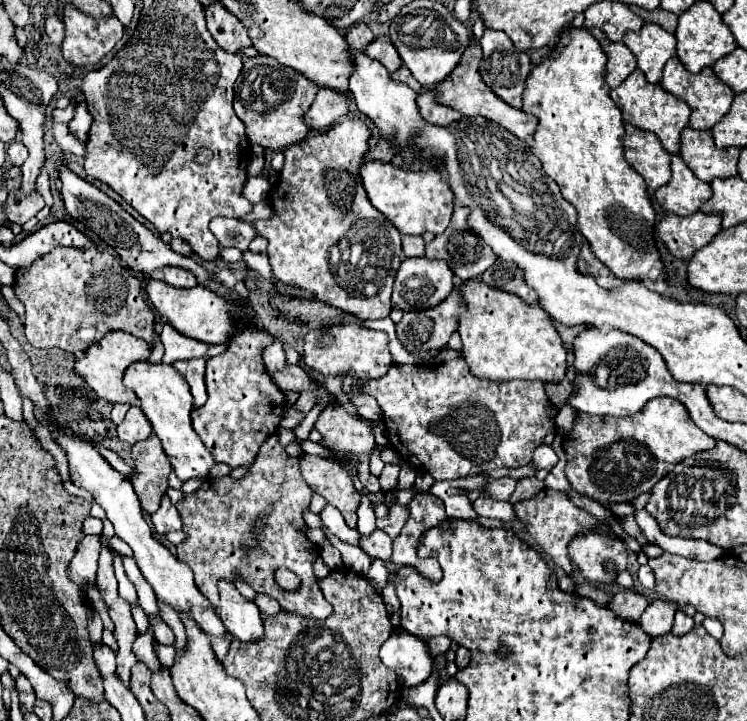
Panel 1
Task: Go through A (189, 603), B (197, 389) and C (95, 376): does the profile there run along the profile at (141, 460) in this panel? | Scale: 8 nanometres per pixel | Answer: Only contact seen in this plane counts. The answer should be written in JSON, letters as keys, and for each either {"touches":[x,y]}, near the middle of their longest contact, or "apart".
{"A":{"touches":[136,495]},"B":"apart","C":"apart"}

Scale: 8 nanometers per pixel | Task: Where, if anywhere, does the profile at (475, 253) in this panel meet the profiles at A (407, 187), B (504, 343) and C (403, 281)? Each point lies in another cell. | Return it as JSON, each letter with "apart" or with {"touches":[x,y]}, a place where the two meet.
{"A":{"touches":[449,221]},"B":{"touches":[469,279]},"C":{"touches":[446,263]}}

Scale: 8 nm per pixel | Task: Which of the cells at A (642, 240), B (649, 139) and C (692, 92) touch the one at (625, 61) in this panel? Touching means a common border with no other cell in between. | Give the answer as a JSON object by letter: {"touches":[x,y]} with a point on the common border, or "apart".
{"A":{"touches":[604,53]},"B":"apart","C":"apart"}

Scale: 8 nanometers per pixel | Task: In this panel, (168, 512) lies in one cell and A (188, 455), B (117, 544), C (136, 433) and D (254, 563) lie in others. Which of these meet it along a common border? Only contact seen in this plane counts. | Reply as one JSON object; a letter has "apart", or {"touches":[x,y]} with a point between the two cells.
{"A":"apart","B":"apart","C":"apart","D":{"touches":[180,516]}}

